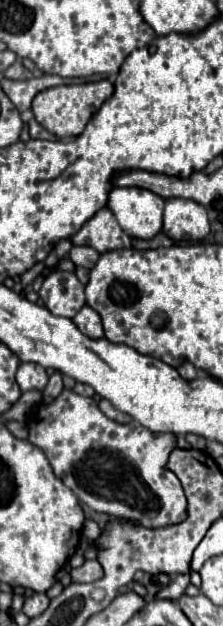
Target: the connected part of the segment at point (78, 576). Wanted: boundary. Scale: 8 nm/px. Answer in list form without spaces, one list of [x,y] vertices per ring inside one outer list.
[[[85,560],[83,566],[71,570],[71,582],[93,582],[103,576],[103,568],[97,560]]]

